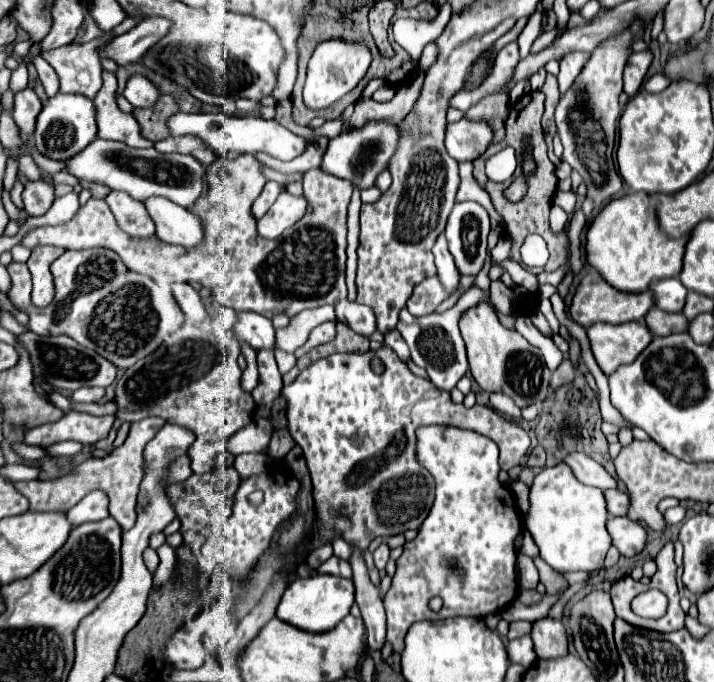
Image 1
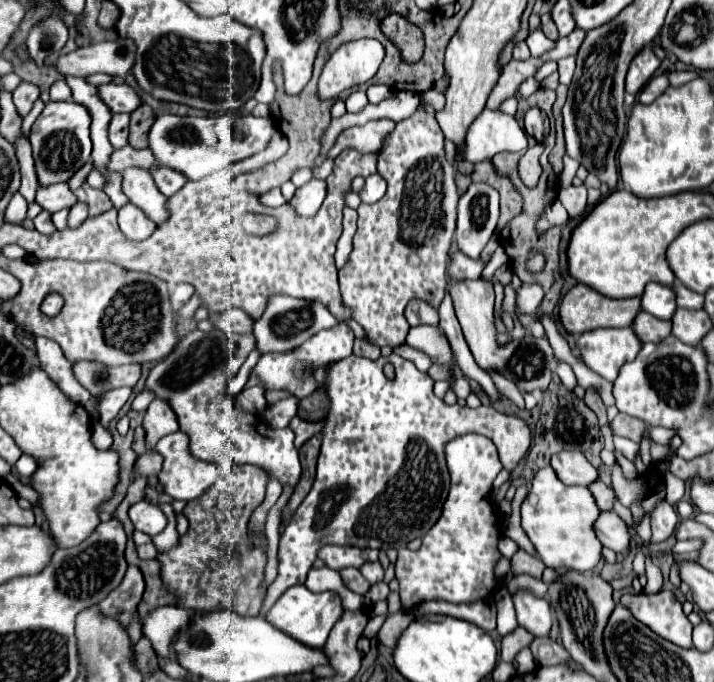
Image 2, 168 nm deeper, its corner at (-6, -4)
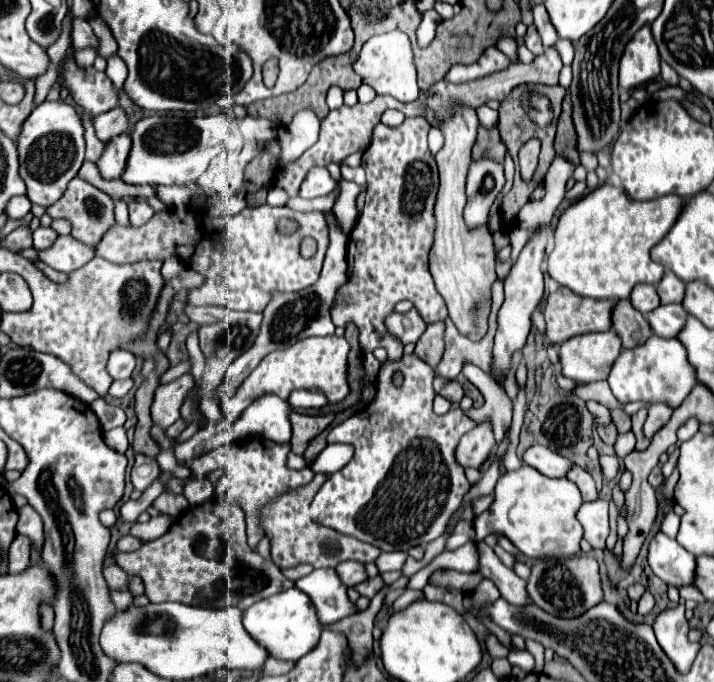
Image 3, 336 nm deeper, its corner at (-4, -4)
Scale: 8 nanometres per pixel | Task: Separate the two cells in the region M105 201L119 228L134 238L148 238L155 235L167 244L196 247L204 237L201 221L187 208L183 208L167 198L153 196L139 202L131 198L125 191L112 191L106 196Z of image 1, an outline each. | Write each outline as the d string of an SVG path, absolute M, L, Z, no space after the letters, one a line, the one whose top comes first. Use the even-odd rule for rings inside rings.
M112 191L106 196L105 201L119 228L126 234L134 238L155 235L155 225L143 202L134 200L125 191Z
M160 196L149 197L143 203L155 225L157 238L183 247L200 244L204 237L201 221L187 208Z

